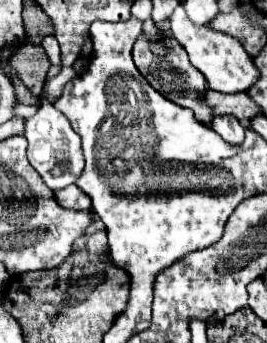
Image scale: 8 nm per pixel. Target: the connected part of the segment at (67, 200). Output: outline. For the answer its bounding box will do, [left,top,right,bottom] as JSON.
[55,186,91,210]

